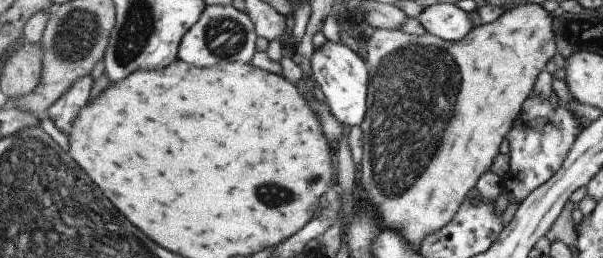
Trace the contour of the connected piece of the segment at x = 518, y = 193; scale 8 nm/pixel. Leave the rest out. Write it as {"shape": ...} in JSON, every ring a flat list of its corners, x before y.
{"shape":[[534,92,526,96,521,118,507,136,511,165,508,172,501,177,502,190,508,196,509,202,520,204,523,198,536,191,560,170,561,163,564,162,580,132,580,122,576,114,570,110,570,106,560,101,558,106,552,106,546,98,540,98]]}

